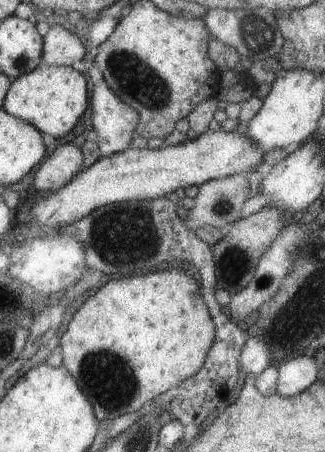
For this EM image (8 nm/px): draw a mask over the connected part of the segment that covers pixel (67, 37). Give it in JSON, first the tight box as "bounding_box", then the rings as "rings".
{"bounding_box":[42,20,88,65],"rings":[[[57,20],[57,25],[48,26],[47,32],[42,36],[42,62],[46,65],[71,65],[77,60],[86,59],[88,53],[82,45],[75,33],[58,25]]]}

